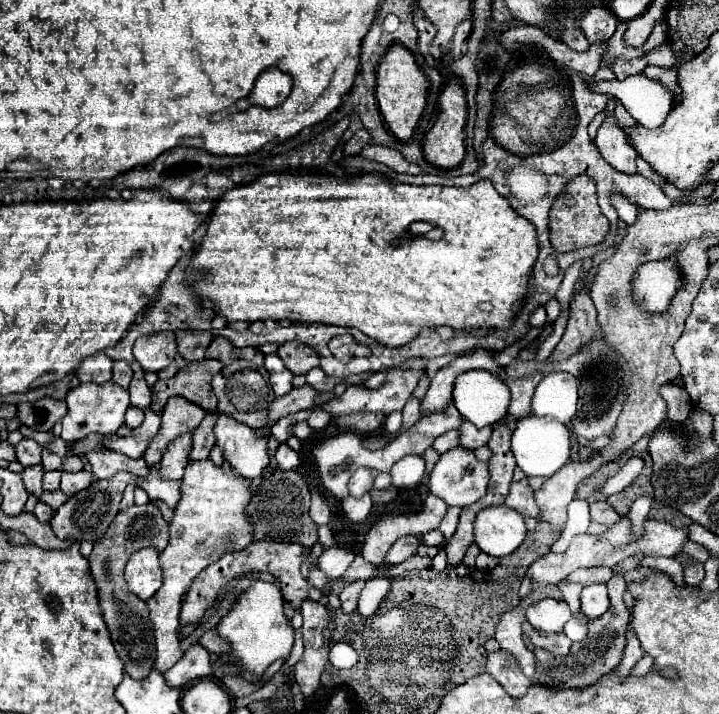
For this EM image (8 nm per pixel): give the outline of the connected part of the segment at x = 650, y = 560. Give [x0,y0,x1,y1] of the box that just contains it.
[641,556,686,586]

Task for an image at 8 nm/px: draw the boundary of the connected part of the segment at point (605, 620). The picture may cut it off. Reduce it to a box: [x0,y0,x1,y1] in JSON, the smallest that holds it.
[531,574,629,688]

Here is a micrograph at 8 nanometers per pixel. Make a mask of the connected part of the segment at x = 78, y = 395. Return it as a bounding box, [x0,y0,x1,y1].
[61,380,129,442]

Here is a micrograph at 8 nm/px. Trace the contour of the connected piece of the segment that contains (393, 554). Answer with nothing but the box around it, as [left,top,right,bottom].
[387,536,419,564]

